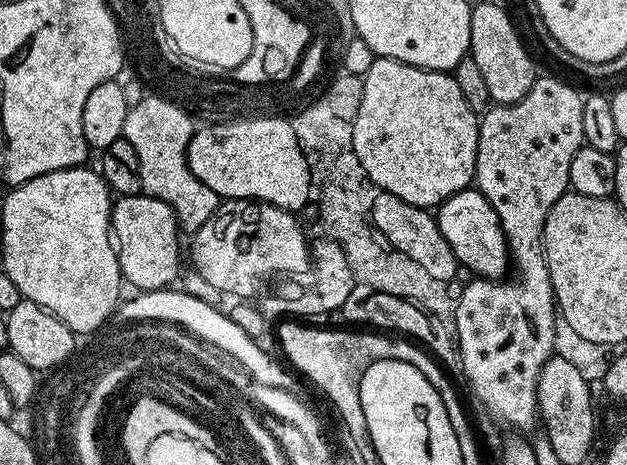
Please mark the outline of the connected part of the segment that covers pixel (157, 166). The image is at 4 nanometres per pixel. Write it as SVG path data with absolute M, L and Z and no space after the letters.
M152 94L131 105L125 116L123 137L132 144L139 161L143 193L164 200L178 218L179 227L188 234L200 229L218 210L218 194L202 184L191 172L187 148L196 124L189 111L159 94Z

